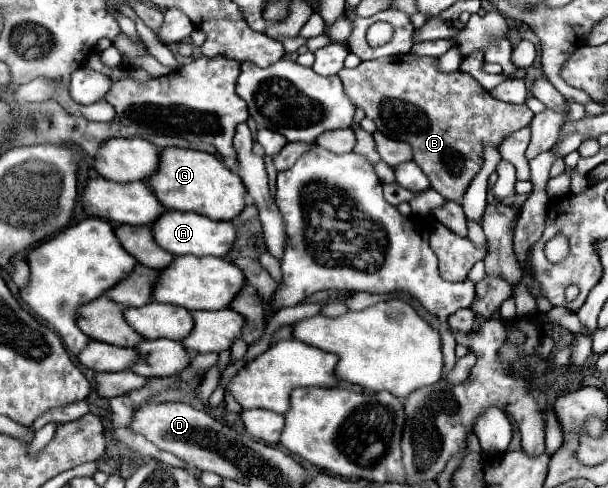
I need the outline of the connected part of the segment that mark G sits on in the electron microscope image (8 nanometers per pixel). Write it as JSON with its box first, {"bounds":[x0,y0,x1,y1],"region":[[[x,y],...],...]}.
{"bounds":[148,148,246,220],"region":[[[166,148],[162,152],[158,172],[148,178],[148,186],[168,210],[196,212],[212,220],[234,220],[246,208],[246,186],[242,184],[240,176],[226,168],[226,164],[214,154],[200,150]]]}

